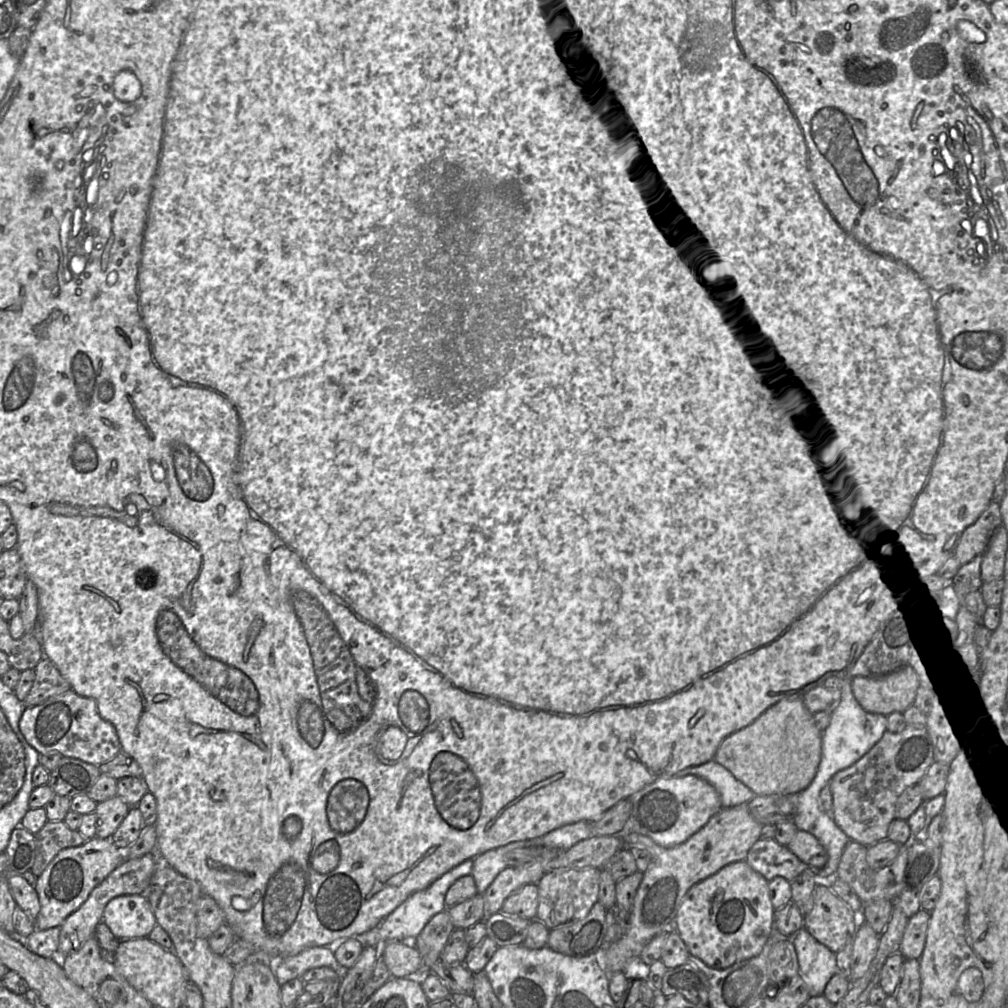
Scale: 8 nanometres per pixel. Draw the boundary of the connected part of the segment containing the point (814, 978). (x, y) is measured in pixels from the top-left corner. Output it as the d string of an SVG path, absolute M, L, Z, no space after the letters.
M804 927L787 938L794 944L799 975L807 985L809 997L822 995L829 980L839 972L836 953L818 942Z

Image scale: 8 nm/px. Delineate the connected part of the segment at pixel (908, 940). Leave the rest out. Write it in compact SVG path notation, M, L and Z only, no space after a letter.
M921 908L909 918L899 947L905 959L921 957L926 943L930 917L931 912Z

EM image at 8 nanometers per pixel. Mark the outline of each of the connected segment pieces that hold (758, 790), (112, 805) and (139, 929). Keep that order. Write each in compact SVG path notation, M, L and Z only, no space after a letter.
M789 698L774 704L768 708L761 716L759 716L754 722L748 726L728 735L720 743L713 760L728 769L738 780L748 786L755 795L770 795L770 794L796 794L806 789L810 783L813 781L822 755L822 731L819 730L813 719L813 714L806 708L803 699L799 698Z
M118 795L97 802L95 809L96 836L99 838L111 838L127 816L129 809L130 806Z
M144 894L121 895L105 906L103 922L119 940L148 937L157 921Z

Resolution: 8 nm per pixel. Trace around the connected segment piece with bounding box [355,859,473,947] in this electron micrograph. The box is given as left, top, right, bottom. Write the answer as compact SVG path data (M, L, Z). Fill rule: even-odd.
M466 860L443 874L426 889L411 894L402 904L391 912L377 927L355 936L364 947L382 946L391 940L399 940L406 945L415 946L415 940L422 932L425 925L437 913L446 909L445 895L450 886L460 877L471 875L473 861Z

